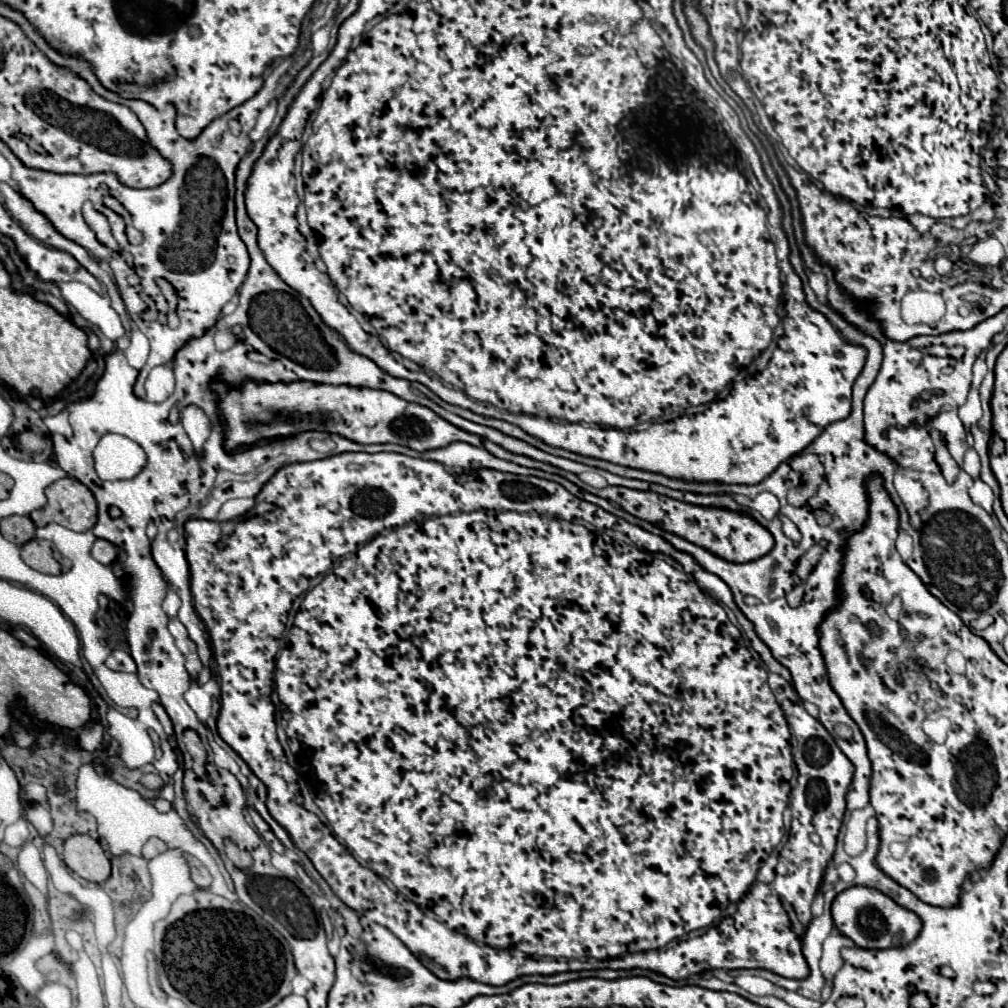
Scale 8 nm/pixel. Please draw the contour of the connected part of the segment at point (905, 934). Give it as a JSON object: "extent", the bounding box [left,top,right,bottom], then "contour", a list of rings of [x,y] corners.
{"extent":[831,885,923,949],"contour":[[[851,885],[849,889],[841,891],[833,901],[831,913],[833,913],[835,927],[843,935],[853,939],[857,947],[863,947],[863,949],[887,949],[887,947],[907,945],[919,935],[923,927],[917,913],[895,903],[885,893],[865,885]]]}

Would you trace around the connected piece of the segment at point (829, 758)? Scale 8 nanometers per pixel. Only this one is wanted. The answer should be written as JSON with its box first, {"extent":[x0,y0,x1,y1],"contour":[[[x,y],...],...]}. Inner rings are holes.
{"extent":[185,453,853,985],"contour":[[[341,453],[341,455],[333,455],[333,457],[327,457],[327,459],[319,459],[319,461],[311,461],[311,463],[293,463],[293,465],[287,465],[287,467],[283,467],[283,469],[279,469],[279,471],[277,471],[277,475],[273,475],[273,479],[271,479],[271,481],[269,481],[269,483],[267,483],[267,485],[265,485],[265,487],[263,487],[263,489],[261,489],[261,493],[259,493],[259,495],[257,495],[257,497],[255,497],[255,507],[253,507],[253,509],[251,509],[251,511],[249,511],[249,513],[247,513],[247,515],[245,515],[245,517],[241,517],[241,519],[239,519],[239,521],[237,521],[237,525],[235,525],[235,529],[233,529],[233,533],[229,533],[229,537],[227,537],[227,539],[223,539],[223,533],[221,533],[221,527],[219,527],[219,523],[217,523],[217,521],[207,521],[207,519],[189,519],[189,521],[187,521],[187,523],[185,523],[185,533],[187,533],[187,547],[185,547],[185,553],[187,553],[187,561],[189,561],[189,569],[191,569],[191,593],[193,593],[193,605],[197,605],[197,607],[195,607],[195,611],[197,611],[197,613],[199,613],[199,617],[201,617],[201,619],[203,619],[203,621],[205,621],[205,627],[207,627],[207,633],[209,633],[209,639],[211,639],[211,647],[213,647],[213,653],[215,653],[215,659],[217,659],[217,665],[219,665],[219,673],[221,673],[221,713],[219,713],[219,719],[217,719],[217,729],[219,729],[219,735],[221,735],[221,737],[223,737],[223,741],[225,741],[225,743],[229,743],[229,745],[231,745],[231,747],[233,747],[233,749],[235,749],[235,751],[237,751],[237,753],[239,753],[239,757],[241,757],[241,759],[243,759],[243,761],[245,761],[245,763],[247,763],[247,765],[249,765],[249,769],[251,769],[251,771],[253,771],[253,773],[255,773],[255,775],[257,775],[257,777],[259,777],[259,779],[261,779],[261,781],[263,781],[263,783],[265,783],[265,785],[267,785],[267,809],[269,809],[269,813],[271,813],[271,817],[273,817],[273,819],[275,819],[275,821],[277,821],[277,823],[279,823],[279,825],[281,825],[281,827],[283,827],[283,829],[285,829],[285,831],[287,831],[287,833],[289,833],[289,835],[291,835],[291,839],[293,839],[293,843],[295,843],[295,845],[297,845],[297,847],[299,847],[299,849],[301,849],[301,851],[303,851],[303,853],[305,853],[305,855],[307,855],[307,857],[309,857],[309,859],[311,859],[311,863],[313,863],[313,865],[315,865],[315,869],[317,869],[317,871],[319,871],[319,873],[321,873],[321,877],[323,877],[323,879],[325,879],[325,881],[327,881],[327,883],[329,883],[329,887],[331,887],[331,889],[333,889],[333,893],[335,893],[335,895],[337,895],[337,897],[339,897],[339,899],[341,899],[341,901],[343,901],[343,903],[345,903],[345,905],[349,905],[349,907],[351,907],[351,909],[355,909],[355,911],[359,911],[359,913],[361,913],[361,915],[365,915],[365,917],[369,917],[369,919],[371,919],[371,921],[375,921],[375,923],[379,923],[379,925],[383,925],[383,927],[387,927],[387,929],[389,929],[389,931],[391,931],[391,933],[393,933],[393,935],[395,935],[395,937],[399,937],[399,939],[401,939],[401,941],[403,941],[403,943],[405,943],[405,945],[407,945],[407,949],[413,949],[413,955],[415,955],[415,957],[417,957],[417,959],[419,959],[419,961],[421,961],[421,963],[423,963],[423,965],[425,965],[425,967],[427,967],[427,969],[429,969],[429,971],[431,971],[431,973],[437,973],[437,977],[441,977],[441,979],[457,979],[457,977],[469,977],[469,979],[475,979],[475,981],[481,981],[481,983],[487,983],[487,985],[505,985],[505,983],[509,983],[509,981],[513,981],[513,979],[517,979],[517,977],[523,977],[523,975],[535,975],[535,973],[539,973],[539,975],[553,975],[553,973],[561,973],[561,971],[581,971],[581,969],[635,969],[635,967],[639,967],[639,969],[651,969],[651,971],[657,971],[657,973],[661,973],[661,975],[665,975],[665,977],[669,977],[669,979],[675,979],[675,981],[681,981],[681,979],[687,979],[687,977],[689,977],[689,975],[695,975],[695,973],[703,973],[703,971],[709,971],[709,969],[757,969],[757,967],[759,967],[759,969],[767,969],[767,971],[773,971],[773,973],[777,973],[777,975],[783,975],[783,977],[791,977],[791,979],[805,979],[805,977],[807,977],[807,975],[809,975],[809,965],[807,965],[807,961],[805,961],[805,957],[803,957],[803,951],[801,951],[801,937],[803,937],[803,933],[805,933],[805,929],[807,929],[807,925],[809,925],[809,923],[811,923],[811,919],[813,919],[813,917],[811,917],[811,903],[813,903],[813,899],[815,899],[815,895],[817,895],[817,891],[819,891],[819,885],[821,885],[821,879],[823,879],[823,873],[825,873],[825,867],[827,867],[827,863],[829,863],[829,861],[831,861],[831,857],[833,857],[833,851],[835,851],[835,841],[837,841],[837,833],[839,833],[839,829],[841,829],[841,821],[843,821],[843,815],[845,815],[845,793],[847,793],[847,789],[849,789],[849,783],[851,783],[851,781],[853,781],[853,763],[851,763],[851,761],[849,761],[849,759],[847,759],[847,757],[845,757],[845,753],[841,753],[841,749],[839,749],[839,747],[837,747],[837,743],[835,743],[835,739],[833,739],[833,737],[831,737],[831,735],[829,735],[829,731],[827,731],[827,729],[825,729],[825,727],[823,727],[823,725],[821,725],[821,721],[819,721],[819,719],[815,719],[815,717],[811,717],[811,715],[809,715],[809,713],[807,713],[807,711],[805,711],[805,707],[803,707],[803,705],[795,705],[795,703],[798,703],[798,704],[802,704],[802,703],[803,703],[803,702],[802,702],[802,701],[801,701],[801,699],[800,699],[800,700],[799,700],[799,701],[798,701],[798,702],[794,702],[794,703],[793,703],[793,701],[783,701],[783,703],[782,703],[782,702],[781,702],[781,703],[777,703],[777,701],[775,701],[775,700],[776,700],[776,698],[775,698],[775,695],[774,695],[774,693],[773,693],[773,690],[772,690],[772,689],[769,689],[769,685],[767,685],[767,669],[769,669],[769,671],[773,671],[773,673],[779,673],[779,675],[781,675],[781,677],[782,677],[782,678],[784,678],[784,677],[785,677],[785,678],[784,678],[784,679],[785,679],[785,680],[786,680],[786,681],[788,681],[788,682],[791,682],[791,681],[789,681],[789,680],[787,680],[787,679],[791,679],[791,673],[789,673],[789,669],[787,669],[787,667],[783,667],[783,665],[781,665],[781,663],[779,663],[779,661],[777,661],[777,659],[775,659],[775,657],[773,657],[773,655],[771,655],[771,651],[769,651],[769,647],[767,647],[767,645],[765,645],[765,643],[763,643],[763,641],[761,641],[761,639],[759,639],[759,637],[757,637],[757,633],[755,633],[755,629],[753,629],[753,623],[751,623],[751,621],[749,621],[749,619],[747,619],[747,617],[745,617],[745,615],[743,615],[743,613],[741,613],[741,611],[739,611],[739,607],[737,607],[737,605],[735,605],[735,601],[733,601],[733,595],[731,595],[731,589],[729,589],[729,587],[727,587],[727,585],[725,585],[725,583],[723,583],[723,581],[721,581],[721,579],[719,579],[719,577],[717,577],[717,575],[713,575],[713,573],[709,573],[709,571],[705,571],[705,569],[703,569],[703,567],[701,567],[701,565],[699,565],[699,563],[697,563],[697,561],[695,561],[695,559],[693,559],[693,557],[691,557],[691,555],[689,555],[689,553],[683,553],[683,551],[677,551],[677,549],[673,549],[673,545],[669,545],[669,543],[667,543],[667,541],[665,541],[665,539],[663,539],[663,537],[659,537],[659,535],[653,535],[653,533],[649,533],[649,531],[645,531],[645,529],[641,529],[641,527],[637,527],[637,525],[631,525],[631,523],[627,523],[627,521],[625,521],[625,519],[621,519],[621,517],[615,517],[615,515],[611,515],[611,513],[607,513],[607,511],[603,511],[603,509],[601,509],[601,507],[597,507],[597,505],[593,505],[593,503],[587,503],[587,501],[579,501],[579,499],[577,499],[577,497],[575,497],[575,495],[571,495],[571,493],[569,493],[569,491],[567,491],[567,489],[565,489],[565,487],[561,487],[561,485],[559,485],[559,483],[553,483],[553,481],[547,481],[547,479],[539,479],[539,477],[525,477],[525,475],[513,475],[513,473],[503,473],[503,471],[495,471],[495,469],[475,469],[475,471],[463,471],[463,473],[461,473],[461,475],[449,475],[449,473],[447,473],[447,469],[445,469],[445,467],[443,467],[443,465],[441,465],[441,463],[437,463],[437,461],[425,461],[425,459],[413,459],[413,457],[407,457],[407,455],[399,455],[399,453],[373,453],[373,455],[371,455],[371,453]],[[633,547],[641,547],[641,549],[639,549],[639,553],[633,553]],[[667,555],[669,555],[669,557],[671,557],[671,559],[675,559],[675,561],[677,561],[677,563],[679,563],[679,567],[681,567],[681,569],[677,569],[677,567],[673,567],[673,565],[669,565],[669,563],[667,563],[667,561],[665,561],[665,559],[663,559],[663,557],[667,557]],[[717,601],[719,601],[719,603],[723,603],[723,605],[727,605],[727,607],[729,607],[729,609],[731,609],[731,611],[733,611],[733,613],[735,613],[735,617],[737,617],[737,621],[739,621],[739,625],[741,625],[741,627],[743,627],[743,629],[745,629],[745,635],[747,635],[747,637],[749,637],[749,641],[751,641],[751,645],[753,645],[753,649],[755,649],[755,651],[757,651],[757,653],[759,653],[759,657],[761,657],[761,661],[763,661],[763,663],[765,663],[765,665],[767,665],[767,669],[765,669],[765,665],[763,665],[763,663],[761,663],[761,661],[757,661],[757,659],[753,659],[753,657],[751,657],[751,653],[749,653],[749,649],[747,649],[747,645],[745,645],[745,639],[743,639],[743,635],[741,635],[741,633],[739,633],[739,629],[737,629],[737,627],[735,627],[735,625],[733,625],[733,623],[731,623],[731,621],[729,621],[729,617],[727,617],[727,613],[725,613],[725,609],[723,609],[723,607],[721,607],[721,605],[719,605],[719,603],[717,603]],[[273,675],[275,675],[275,685],[277,685],[277,693],[279,693],[279,699],[281,699],[281,701],[279,701],[279,713],[281,713],[281,719],[283,719],[283,723],[281,723],[281,725],[283,725],[283,729],[285,729],[285,733],[287,733],[287,739],[289,739],[289,747],[291,747],[291,751],[293,751],[293,755],[295,755],[295,759],[297,759],[297,763],[299,763],[299,767],[301,767],[301,769],[303,769],[303,771],[305,771],[305,773],[301,773],[301,775],[305,775],[305,779],[307,779],[307,781],[309,781],[309,783],[311,783],[311,791],[313,791],[313,793],[315,793],[315,801],[317,801],[317,805],[319,805],[319,809],[321,809],[321,811],[323,811],[323,813],[325,813],[325,817],[327,817],[327,821],[329,821],[329,827],[327,827],[327,825],[323,825],[323,823],[321,823],[321,821],[319,821],[319,819],[317,819],[317,815],[313,815],[313,813],[309,813],[309,811],[305,811],[305,809],[303,809],[303,807],[301,807],[301,799],[303,799],[303,797],[301,797],[301,793],[299,793],[299,787],[297,787],[297,771],[295,771],[295,769],[293,769],[293,767],[291,767],[291,765],[289,765],[289,763],[287,763],[287,757],[285,757],[285,753],[283,753],[283,747],[281,747],[281,743],[279,743],[279,739],[277,739],[277,725],[275,725],[275,705],[274,705],[274,704],[273,704],[273,702],[272,702],[272,700],[271,700],[271,695],[272,695],[272,692],[273,692]],[[789,741],[797,741],[797,743],[799,743],[799,745],[795,745],[795,751],[793,751],[793,755],[791,755],[791,749],[789,749]],[[793,765],[795,765],[795,771],[796,771],[796,772],[795,772],[795,778],[794,778],[794,781],[795,781],[795,782],[794,782],[794,783],[797,783],[797,785],[789,785],[789,781],[791,781],[791,777],[793,777]],[[771,853],[772,853],[772,854],[775,854],[775,855],[776,855],[776,856],[777,856],[777,859],[778,859],[778,863],[777,863],[777,865],[776,865],[776,867],[775,867],[775,879],[773,879],[773,883],[769,883],[769,885],[763,885],[763,883],[755,883],[755,877],[757,877],[757,873],[759,873],[759,867],[761,867],[761,865],[763,865],[763,861],[765,861],[765,859],[767,859],[767,857],[771,857]],[[731,903],[737,903],[737,911],[735,911],[735,913],[733,913],[733,915],[731,915],[731,917],[723,917],[723,911],[721,911],[721,909],[723,909],[723,905],[725,905],[725,907],[729,907],[729,905],[731,905]],[[513,949],[519,949],[519,951],[521,951],[521,953],[523,953],[523,955],[513,955],[513,953],[511,953],[511,951],[513,951]]]}

